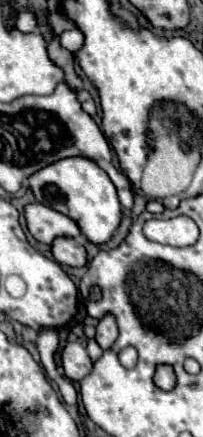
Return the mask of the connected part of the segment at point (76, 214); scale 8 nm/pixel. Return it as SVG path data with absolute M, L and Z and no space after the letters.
M84 157L56 161L56 165L40 169L40 173L34 173L28 181L38 203L74 219L82 235L94 245L106 243L122 221L122 207L116 195L116 187L112 185L112 181L108 181L108 175L98 165L84 161Z

